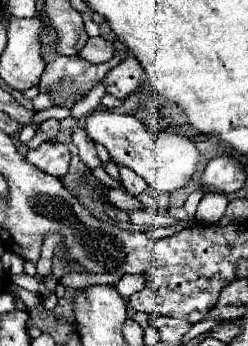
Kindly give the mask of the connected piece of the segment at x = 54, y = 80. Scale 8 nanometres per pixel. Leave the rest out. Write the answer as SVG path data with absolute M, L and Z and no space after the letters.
M46 25L46 27L44 27L44 33L42 33L42 59L44 59L44 63L46 63L46 71L42 73L40 83L38 83L40 95L34 99L34 109L36 109L36 111L50 109L52 105L58 103L60 97L66 97L66 95L58 95L58 93L74 93L76 103L78 103L80 99L84 99L84 97L88 95L88 91L90 91L96 83L102 81L102 75L104 75L102 69L106 67L106 65L92 65L92 63L88 63L86 59L80 59L80 57L76 57L76 55L66 57L66 55L56 53L56 31L54 31L50 25Z

